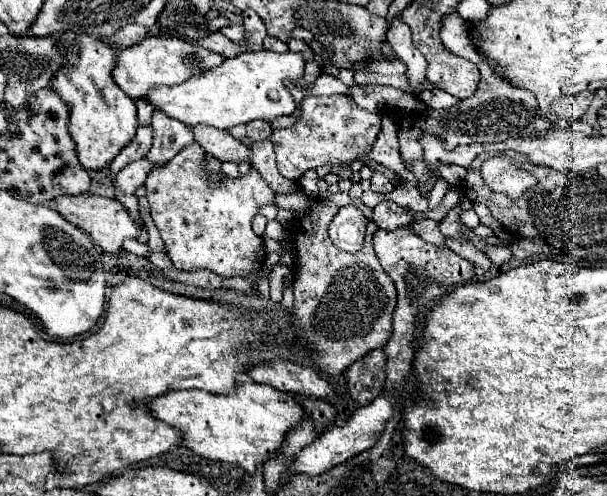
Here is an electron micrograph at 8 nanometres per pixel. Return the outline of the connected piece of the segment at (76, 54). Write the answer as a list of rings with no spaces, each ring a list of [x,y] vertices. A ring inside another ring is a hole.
[[[62,34],[62,42],[66,42],[70,50],[72,64],[60,66],[60,70],[50,80],[50,86],[56,90],[62,102],[70,108],[70,136],[76,142],[78,160],[86,170],[106,168],[108,162],[120,152],[120,148],[134,138],[138,120],[136,120],[136,104],[134,100],[116,86],[112,78],[112,70],[118,60],[118,52],[94,36],[68,36]]]

